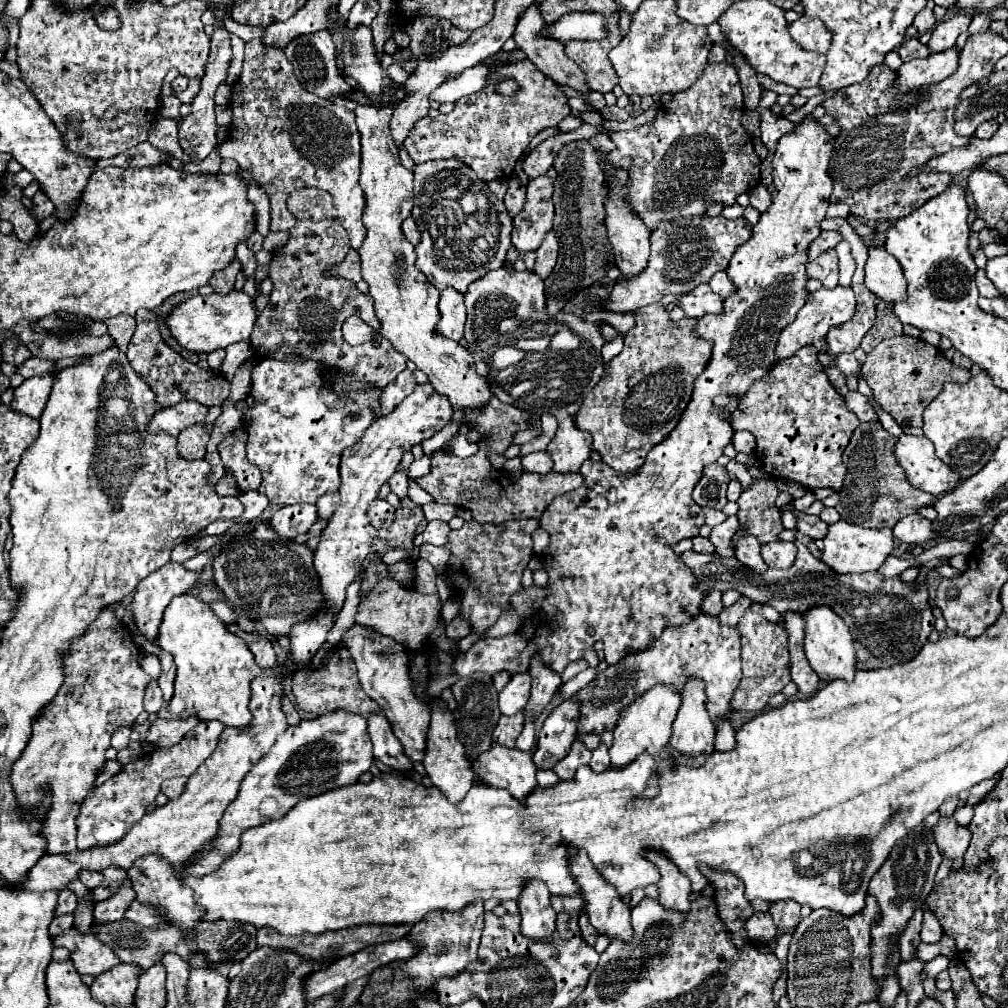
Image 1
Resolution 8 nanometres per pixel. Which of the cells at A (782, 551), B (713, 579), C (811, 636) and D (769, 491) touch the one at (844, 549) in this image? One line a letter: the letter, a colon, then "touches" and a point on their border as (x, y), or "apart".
A: apart
B: touches (846, 571)
C: apart
D: apart

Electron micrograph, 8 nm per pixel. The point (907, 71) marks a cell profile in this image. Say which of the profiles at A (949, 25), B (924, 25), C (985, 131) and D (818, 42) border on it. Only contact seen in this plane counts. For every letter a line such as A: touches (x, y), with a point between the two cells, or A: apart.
A: touches (943, 50)
B: apart
C: apart
D: apart

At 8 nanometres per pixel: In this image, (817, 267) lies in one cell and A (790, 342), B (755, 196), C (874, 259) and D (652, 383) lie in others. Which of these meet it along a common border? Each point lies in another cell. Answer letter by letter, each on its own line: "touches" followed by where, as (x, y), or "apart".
A: touches (830, 288)
B: apart
C: apart
D: apart

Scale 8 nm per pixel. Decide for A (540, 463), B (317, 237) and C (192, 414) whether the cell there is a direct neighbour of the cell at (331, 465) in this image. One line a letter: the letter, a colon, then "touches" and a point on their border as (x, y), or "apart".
A: apart
B: touches (327, 367)
C: apart

